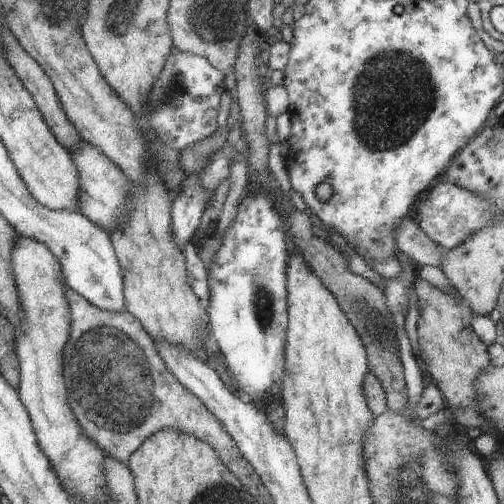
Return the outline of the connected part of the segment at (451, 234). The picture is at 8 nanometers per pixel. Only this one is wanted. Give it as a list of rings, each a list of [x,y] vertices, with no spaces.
[[[435,182],[429,190],[421,194],[421,198],[413,206],[413,216],[417,226],[425,232],[425,236],[435,242],[439,248],[451,250],[465,242],[471,234],[481,230],[491,222],[491,210],[493,206],[483,200],[481,196],[475,196],[455,184],[445,184],[445,182]]]

